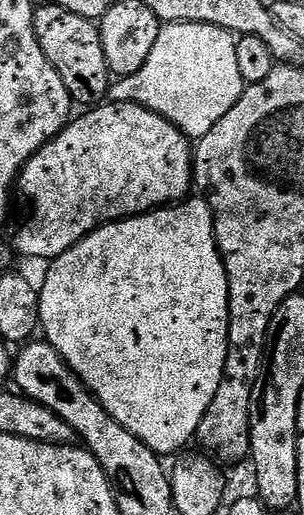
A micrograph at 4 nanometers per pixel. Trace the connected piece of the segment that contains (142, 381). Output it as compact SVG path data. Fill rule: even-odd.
M186 198L176 204L166 204L164 208L155 208L126 220L116 220L104 224L84 236L79 243L71 246L63 255L48 265L45 281L39 284L40 300L38 314L39 328L45 343L61 355L63 362L71 366L71 370L89 387L89 393L123 426L123 430L131 430L139 442L143 442L152 452L177 454L186 447L185 444L196 437L199 422L203 422L203 414L207 414L207 406L211 406L211 398L215 398L215 390L219 390L219 382L223 382L223 370L227 362L227 346L229 345L229 283L225 273L225 263L221 261L221 251L217 248L217 239L213 233L213 211L204 198Z

